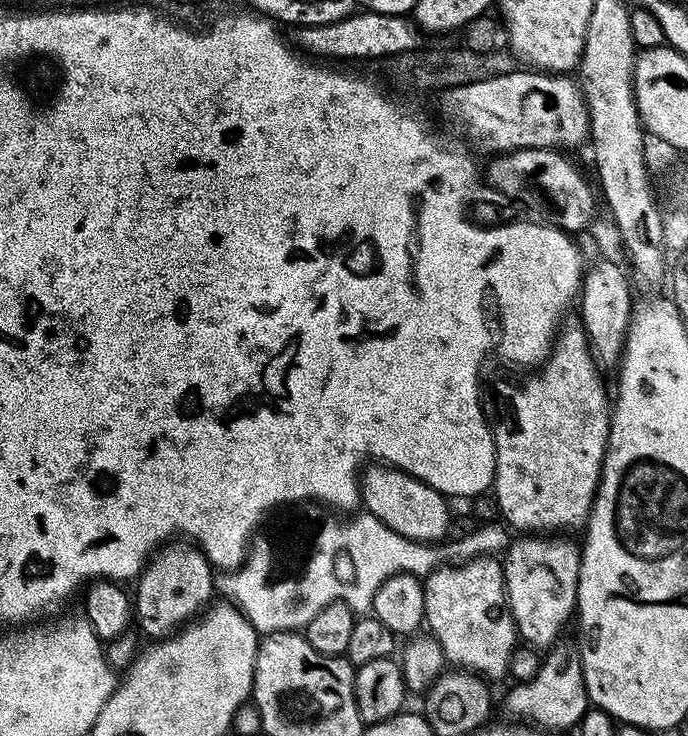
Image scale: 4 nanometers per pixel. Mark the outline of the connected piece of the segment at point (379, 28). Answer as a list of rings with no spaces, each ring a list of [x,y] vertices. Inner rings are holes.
[[[367,10],[353,11],[351,16],[342,18],[338,22],[300,26],[295,29],[295,32],[297,40],[295,40],[295,43],[309,57],[323,58],[328,62],[344,62],[340,60],[376,60],[376,62],[380,62],[386,56],[417,51],[421,47],[420,39],[422,39],[420,29],[416,27],[415,23],[407,15],[391,16],[390,14],[378,14]]]

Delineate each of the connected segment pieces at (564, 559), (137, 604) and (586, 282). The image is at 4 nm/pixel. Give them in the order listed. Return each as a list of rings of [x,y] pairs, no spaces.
[[[524,534],[516,539],[502,556],[508,609],[519,639],[533,649],[547,650],[561,639],[564,623],[576,611],[581,549],[556,534]]]
[[[169,542],[152,553],[144,571],[135,581],[134,587],[134,620],[146,635],[153,641],[163,640],[184,627],[193,618],[199,617],[213,603],[212,575],[214,569],[208,557],[191,542]]]
[[[601,258],[596,262],[597,264],[589,272],[587,269],[582,276],[578,293],[581,320],[579,323],[582,325],[584,333],[588,335],[588,349],[592,352],[597,365],[615,365],[624,351],[624,340],[628,336],[628,324],[632,320],[633,285],[621,265]]]

